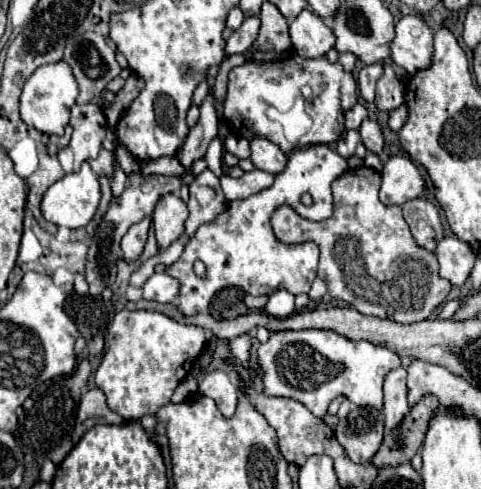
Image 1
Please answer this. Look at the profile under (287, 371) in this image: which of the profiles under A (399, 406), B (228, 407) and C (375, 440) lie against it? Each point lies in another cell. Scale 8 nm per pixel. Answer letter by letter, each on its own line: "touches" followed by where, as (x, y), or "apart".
A: touches (382, 385)
B: apart
C: touches (368, 406)

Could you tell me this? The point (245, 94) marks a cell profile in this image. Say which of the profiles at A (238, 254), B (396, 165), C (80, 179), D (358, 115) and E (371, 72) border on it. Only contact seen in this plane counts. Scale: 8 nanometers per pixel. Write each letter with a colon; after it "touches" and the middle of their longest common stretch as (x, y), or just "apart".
A: touches (310, 145)
B: apart
C: apart
D: touches (345, 112)
E: touches (357, 88)

